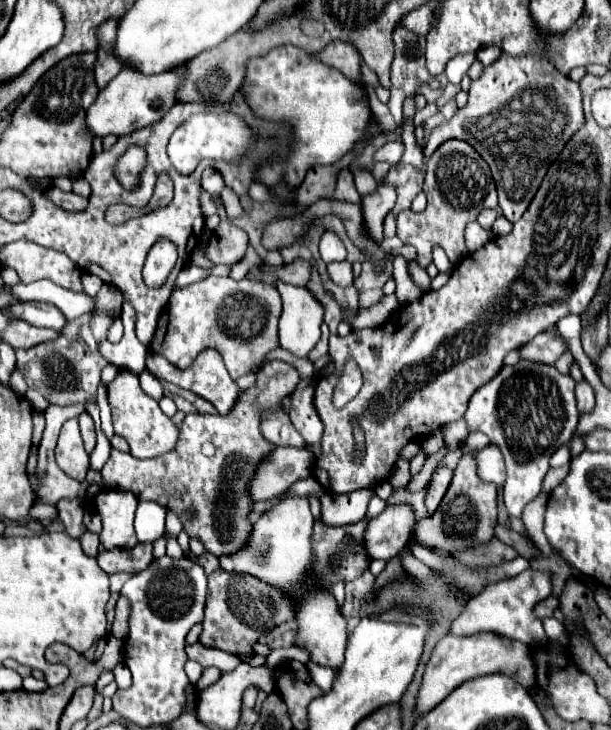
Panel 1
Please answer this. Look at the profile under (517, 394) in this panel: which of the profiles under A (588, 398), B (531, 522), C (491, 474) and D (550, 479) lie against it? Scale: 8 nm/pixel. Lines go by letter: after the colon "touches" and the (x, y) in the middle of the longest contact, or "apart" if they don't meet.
A: touches (575, 399)
B: touches (529, 502)
C: touches (504, 459)
D: touches (543, 478)

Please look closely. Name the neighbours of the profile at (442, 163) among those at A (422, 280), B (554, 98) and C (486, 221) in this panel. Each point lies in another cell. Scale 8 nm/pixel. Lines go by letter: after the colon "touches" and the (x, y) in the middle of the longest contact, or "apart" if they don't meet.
A: touches (418, 265)
B: touches (478, 154)
C: touches (482, 209)

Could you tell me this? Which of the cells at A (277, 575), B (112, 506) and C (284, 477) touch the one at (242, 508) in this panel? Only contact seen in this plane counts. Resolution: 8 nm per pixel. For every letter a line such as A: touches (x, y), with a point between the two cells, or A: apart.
A: touches (241, 548)
B: touches (123, 488)
C: touches (255, 475)

